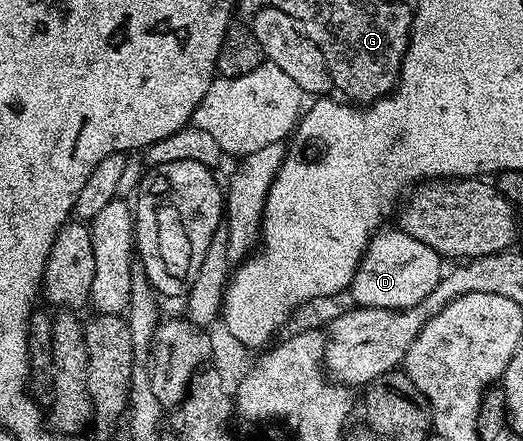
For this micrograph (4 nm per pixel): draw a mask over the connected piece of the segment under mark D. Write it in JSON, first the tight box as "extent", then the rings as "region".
{"extent":[351,230,443,312],"region":[[[381,230],[370,240],[369,246],[357,267],[351,285],[354,305],[362,308],[386,308],[398,312],[415,306],[435,290],[443,275],[443,258],[431,246],[411,238],[411,234],[400,230]]]}

